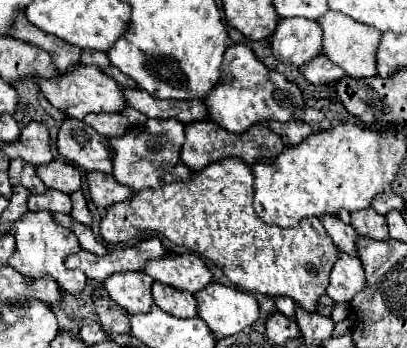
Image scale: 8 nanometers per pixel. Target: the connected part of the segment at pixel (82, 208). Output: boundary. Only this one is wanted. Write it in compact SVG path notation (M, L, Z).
M81 190L73 192L73 194L71 194L71 200L73 200L73 210L71 210L71 216L73 216L77 222L81 222L81 224L91 226L93 216L91 216L91 212L89 212L89 208L87 208L87 200L85 200L83 192L81 192Z

